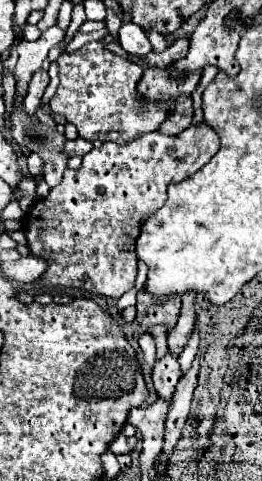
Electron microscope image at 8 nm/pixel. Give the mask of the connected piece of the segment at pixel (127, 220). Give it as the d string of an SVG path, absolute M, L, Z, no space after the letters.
M201 123L199 127L189 127L179 135L161 135L149 133L139 139L117 145L103 143L103 147L83 155L79 169L67 169L63 181L51 189L47 199L41 199L33 205L25 219L25 235L31 251L49 263L49 269L43 273L39 283L51 287L85 287L87 291L119 299L125 291L133 289L137 277L137 255L135 241L141 233L145 221L167 201L167 187L179 183L199 171L215 153L219 151L217 133Z

